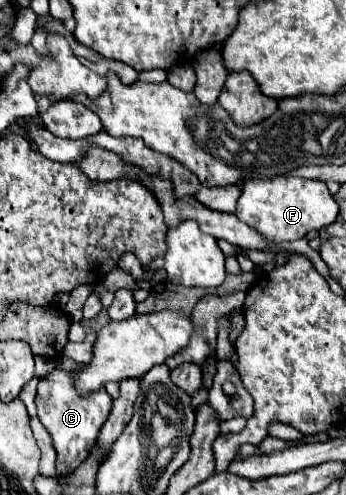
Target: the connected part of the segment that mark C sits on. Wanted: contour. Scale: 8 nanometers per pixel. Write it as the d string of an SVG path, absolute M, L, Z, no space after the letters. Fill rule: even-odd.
M54 369L38 383L38 417L52 437L52 445L56 449L56 473L60 477L70 475L88 457L88 449L92 449L92 445L96 443L96 437L108 417L108 409L112 407L112 397L106 393L104 387L86 395L78 393L76 377L80 373L80 369Z

